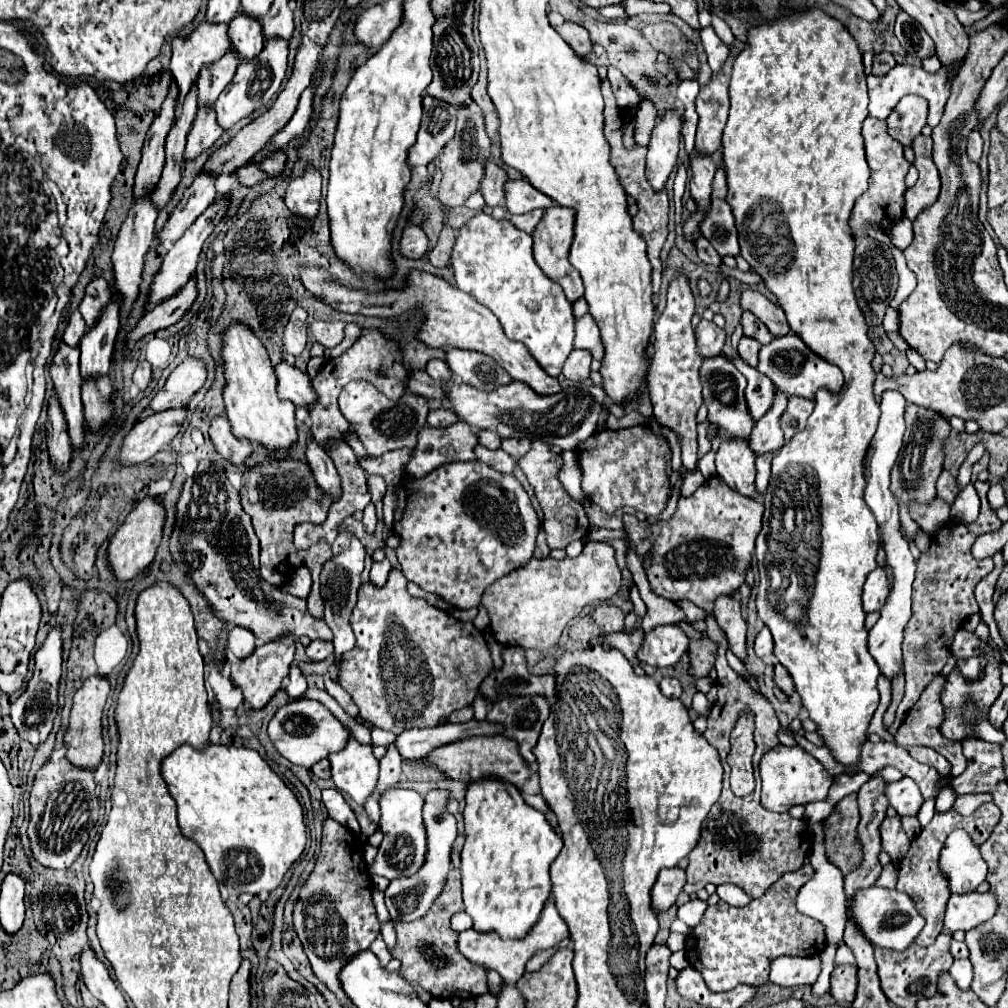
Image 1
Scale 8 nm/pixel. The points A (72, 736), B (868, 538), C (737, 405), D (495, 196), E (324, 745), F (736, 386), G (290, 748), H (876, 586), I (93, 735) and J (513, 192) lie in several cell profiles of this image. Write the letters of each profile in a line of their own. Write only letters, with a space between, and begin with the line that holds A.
A I
B
C F
D
E G
H
J

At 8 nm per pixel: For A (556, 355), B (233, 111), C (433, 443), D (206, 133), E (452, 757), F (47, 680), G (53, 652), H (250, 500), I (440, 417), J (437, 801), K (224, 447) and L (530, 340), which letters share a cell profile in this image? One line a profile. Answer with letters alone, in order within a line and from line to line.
A L
B
C
D
E
F G
H
I
J
K

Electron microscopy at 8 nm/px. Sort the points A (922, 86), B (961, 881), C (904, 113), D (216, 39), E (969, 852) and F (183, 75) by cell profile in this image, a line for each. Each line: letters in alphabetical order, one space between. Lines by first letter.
A
B E
C
D F

